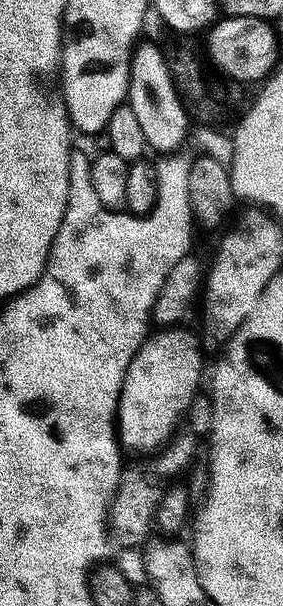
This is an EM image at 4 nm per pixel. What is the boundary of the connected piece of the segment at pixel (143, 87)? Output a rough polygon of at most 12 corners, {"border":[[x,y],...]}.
{"border":[[140,44],[126,104],[159,155],[174,154],[189,114],[168,54]]}

